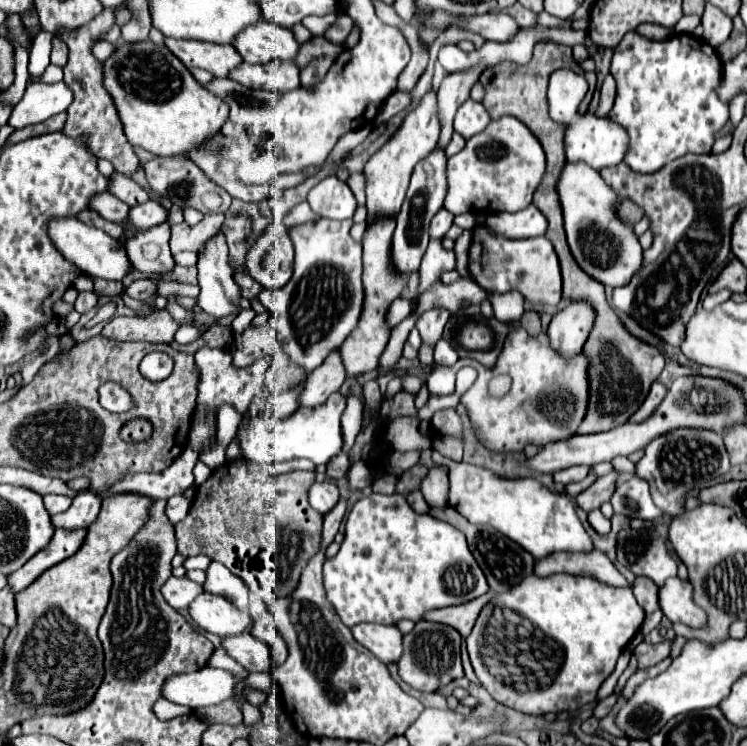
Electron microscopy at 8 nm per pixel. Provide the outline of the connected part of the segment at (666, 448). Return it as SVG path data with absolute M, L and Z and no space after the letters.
M674 430L656 438L644 450L642 460L636 464L636 474L650 484L654 504L670 518L680 518L684 510L684 498L690 490L704 488L714 478L730 470L728 452L722 436L708 430Z

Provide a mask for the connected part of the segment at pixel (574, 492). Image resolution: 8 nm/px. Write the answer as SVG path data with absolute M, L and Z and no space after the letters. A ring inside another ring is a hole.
M590 470L588 475L582 482L571 483L565 486L565 493L572 497L576 497L579 493L586 490L589 486L592 485L592 482L596 482L596 474Z

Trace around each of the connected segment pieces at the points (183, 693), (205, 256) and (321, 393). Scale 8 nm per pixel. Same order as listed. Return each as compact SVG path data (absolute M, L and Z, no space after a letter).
M202 668L190 674L174 674L162 686L162 698L192 710L220 704L234 694L236 678L222 668Z
M224 234L212 236L204 252L198 256L198 284L202 292L196 298L196 306L200 306L202 312L208 312L214 318L222 318L240 310L236 306L240 288L232 278Z
M338 348L332 350L326 360L308 374L306 388L300 396L300 406L320 406L332 392L338 392L346 380L346 372L342 366L342 358Z

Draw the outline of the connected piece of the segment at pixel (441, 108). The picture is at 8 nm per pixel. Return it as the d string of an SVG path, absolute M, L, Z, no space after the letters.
M476 66L476 68L464 70L464 72L448 74L442 80L442 86L438 90L438 118L440 118L440 126L442 126L438 142L442 142L442 146L448 146L450 138L454 134L454 128L452 128L454 114L456 114L458 106L468 100L470 88L476 84L482 70L484 70L484 66Z

